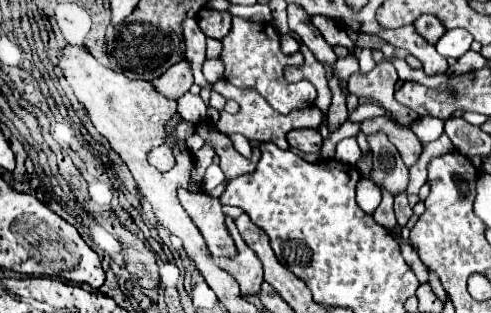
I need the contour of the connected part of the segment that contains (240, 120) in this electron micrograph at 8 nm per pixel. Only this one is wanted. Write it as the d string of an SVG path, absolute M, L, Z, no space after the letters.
M219 80L213 84L213 90L219 92L221 96L225 96L227 100L235 100L241 108L237 114L229 114L225 111L221 111L220 119L215 124L217 130L221 133L230 136L231 134L239 133L243 134L245 138L249 140L257 140L257 142L273 142L277 144L281 150L289 148L287 144L287 132L289 130L295 130L295 128L319 128L321 126L321 112L317 106L309 106L309 108L301 108L301 110L295 110L295 112L289 112L289 114L279 114L275 112L267 100L263 96L259 96L255 90L241 90L241 88L235 88L233 84L227 84L227 80Z

